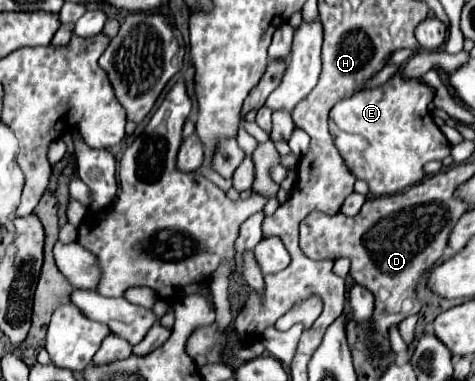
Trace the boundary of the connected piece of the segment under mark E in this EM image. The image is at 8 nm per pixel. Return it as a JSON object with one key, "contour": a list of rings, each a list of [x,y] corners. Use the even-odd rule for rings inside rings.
{"contour":[[[396,74],[384,86],[360,90],[330,110],[334,144],[356,178],[368,182],[370,194],[398,194],[424,178],[422,166],[426,162],[442,160],[450,154],[450,144],[428,110],[432,98],[434,90],[428,84]]]}

